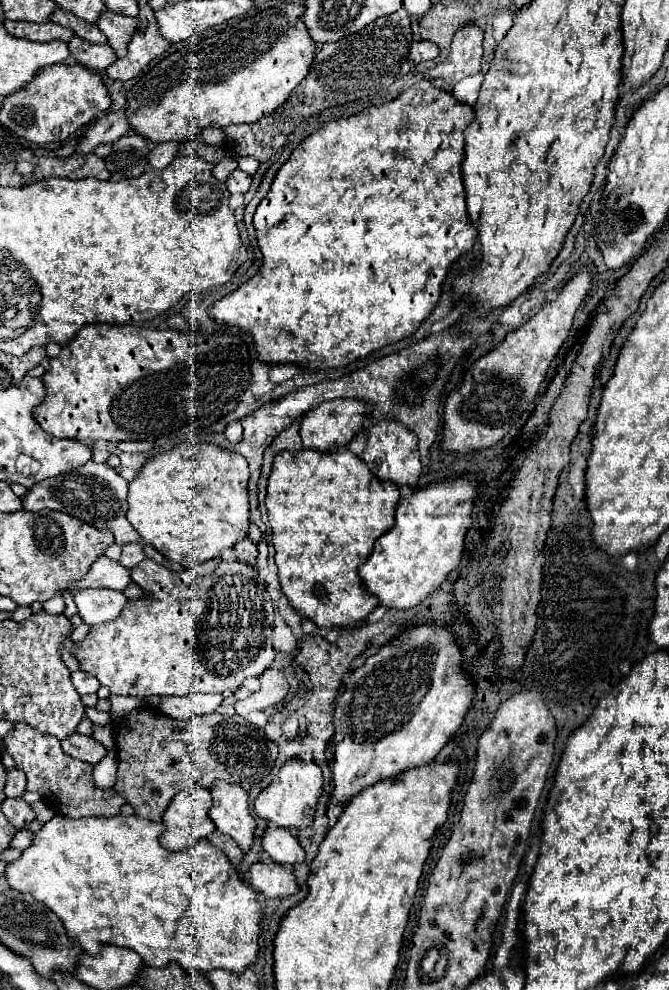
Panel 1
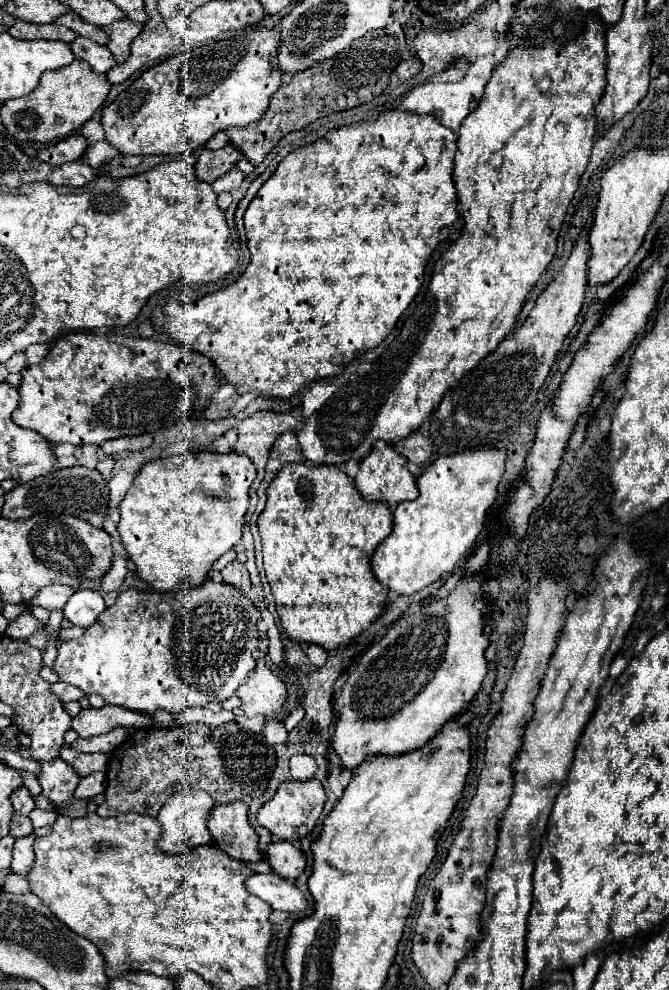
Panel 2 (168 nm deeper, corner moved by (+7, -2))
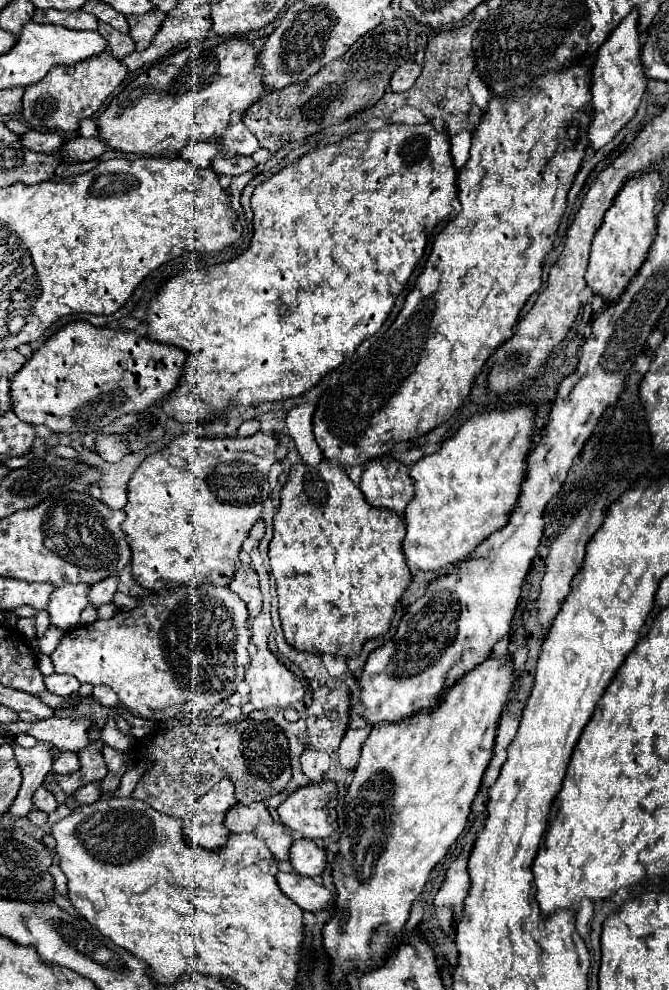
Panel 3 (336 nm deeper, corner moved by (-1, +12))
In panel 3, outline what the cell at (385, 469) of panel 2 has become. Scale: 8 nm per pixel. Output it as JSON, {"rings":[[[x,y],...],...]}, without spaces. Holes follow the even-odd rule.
{"rings":[[[381,459],[369,461],[361,475],[361,491],[369,505],[403,515],[405,507],[413,499],[413,481],[409,467],[391,459],[389,469]]]}

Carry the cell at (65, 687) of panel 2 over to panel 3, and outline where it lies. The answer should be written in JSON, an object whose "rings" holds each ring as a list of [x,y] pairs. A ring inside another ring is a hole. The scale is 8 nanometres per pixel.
{"rings":[[[53,673],[53,675],[45,677],[45,689],[59,697],[71,697],[79,691],[79,687],[81,687],[79,681],[75,681],[75,677],[71,677],[71,675]]]}

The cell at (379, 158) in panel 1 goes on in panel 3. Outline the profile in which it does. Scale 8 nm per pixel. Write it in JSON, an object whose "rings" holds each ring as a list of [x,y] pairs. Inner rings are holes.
{"rings":[[[387,123],[377,131],[357,131],[353,135],[343,137],[337,143],[331,143],[323,149],[315,149],[269,177],[265,183],[261,183],[253,193],[253,239],[247,251],[237,255],[231,261],[219,263],[209,267],[207,275],[205,269],[185,271],[173,279],[169,279],[157,297],[149,303],[145,321],[147,321],[147,337],[157,343],[175,345],[181,349],[187,349],[189,359],[185,365],[183,379],[179,387],[175,387],[159,405],[157,409],[163,411],[169,419],[181,421],[181,423],[209,423],[209,415],[215,415],[217,411],[225,411],[231,407],[247,409],[261,405],[265,401],[285,401],[291,397],[299,397],[305,391],[309,391],[317,381],[327,375],[329,371],[337,369],[345,357],[353,355],[357,345],[367,339],[369,335],[377,333],[381,325],[385,323],[397,295],[405,289],[407,279],[411,277],[417,261],[421,259],[427,237],[433,231],[433,227],[453,213],[453,199],[457,197],[457,171],[453,169],[453,159],[449,153],[449,137],[445,133],[437,133],[431,123],[423,125],[393,125]]]}

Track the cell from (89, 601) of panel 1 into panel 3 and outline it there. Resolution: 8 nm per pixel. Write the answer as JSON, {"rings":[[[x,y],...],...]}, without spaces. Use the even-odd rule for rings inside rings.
{"rings":[[[65,585],[57,587],[47,605],[51,625],[59,629],[73,629],[79,625],[79,615],[87,607],[87,585]]]}

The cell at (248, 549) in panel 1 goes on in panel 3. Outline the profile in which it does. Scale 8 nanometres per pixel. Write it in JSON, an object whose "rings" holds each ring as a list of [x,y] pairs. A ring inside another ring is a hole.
{"rings":[[[239,563],[237,565],[237,573],[235,573],[235,579],[231,581],[229,585],[231,591],[235,591],[239,597],[243,597],[245,605],[247,605],[247,611],[249,611],[249,617],[257,617],[261,613],[261,591],[259,591],[259,577],[257,573]]]}

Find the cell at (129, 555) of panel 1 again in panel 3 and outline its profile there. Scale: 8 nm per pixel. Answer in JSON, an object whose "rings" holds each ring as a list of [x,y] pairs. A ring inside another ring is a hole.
{"rings":[[[107,577],[107,579],[91,585],[87,597],[93,607],[101,607],[101,605],[113,601],[115,591],[117,591],[117,577]]]}

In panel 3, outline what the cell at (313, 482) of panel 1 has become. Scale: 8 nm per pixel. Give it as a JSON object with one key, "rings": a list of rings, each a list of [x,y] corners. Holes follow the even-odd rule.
{"rings":[[[323,461],[321,465],[305,465],[305,463],[299,463],[299,465],[293,465],[293,471],[289,475],[289,481],[287,485],[283,487],[281,491],[281,507],[275,515],[275,521],[273,521],[273,539],[269,543],[269,563],[271,563],[271,573],[275,575],[275,581],[277,581],[277,597],[279,597],[279,617],[281,617],[281,627],[283,627],[283,635],[285,635],[285,641],[299,649],[299,651],[307,651],[307,653],[315,653],[315,655],[323,655],[323,653],[329,653],[329,655],[335,655],[335,657],[353,657],[353,655],[359,655],[361,649],[363,649],[363,643],[369,641],[369,639],[375,639],[379,635],[385,635],[389,631],[389,625],[393,621],[393,615],[395,615],[395,607],[401,599],[401,595],[405,593],[405,589],[409,587],[411,583],[411,571],[407,567],[407,561],[405,561],[405,555],[403,555],[403,537],[405,537],[405,523],[403,519],[397,515],[397,513],[391,513],[391,511],[383,511],[383,509],[375,509],[371,507],[361,489],[353,485],[353,481],[343,473],[343,469],[333,463],[333,461]]]}

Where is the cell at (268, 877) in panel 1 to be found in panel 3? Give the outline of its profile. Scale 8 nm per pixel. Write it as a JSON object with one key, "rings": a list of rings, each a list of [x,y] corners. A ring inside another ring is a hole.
{"rings":[[[279,873],[277,883],[279,889],[303,911],[323,911],[331,901],[331,891],[315,879],[307,879],[297,873]]]}

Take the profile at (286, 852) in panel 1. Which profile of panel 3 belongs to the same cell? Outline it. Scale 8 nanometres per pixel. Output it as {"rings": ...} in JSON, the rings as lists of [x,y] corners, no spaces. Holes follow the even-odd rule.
{"rings":[[[295,839],[291,847],[291,865],[305,877],[321,877],[327,867],[327,857],[315,841]]]}

